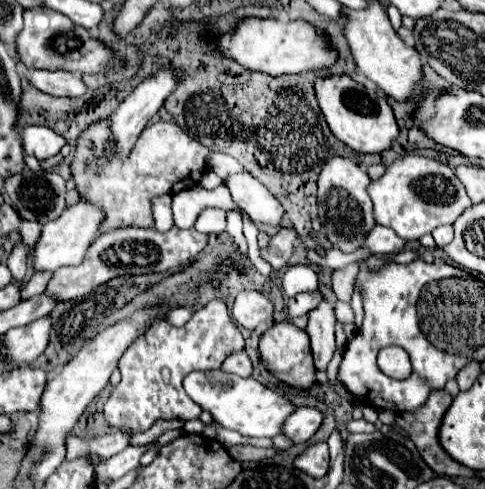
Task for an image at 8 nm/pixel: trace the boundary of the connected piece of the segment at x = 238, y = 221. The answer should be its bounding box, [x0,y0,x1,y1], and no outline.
[226,207,246,253]

